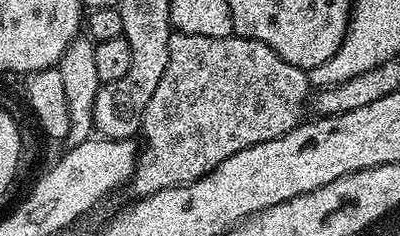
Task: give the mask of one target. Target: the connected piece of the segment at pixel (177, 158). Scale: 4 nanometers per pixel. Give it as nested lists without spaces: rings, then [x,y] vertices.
[[[172,33],[165,76],[161,76],[157,92],[153,92],[149,104],[145,104],[143,109],[141,142],[143,138],[144,143],[139,161],[135,163],[135,177],[129,183],[130,189],[135,189],[134,193],[142,196],[184,186],[213,172],[213,168],[229,160],[229,156],[289,132],[304,121],[303,105],[306,102],[308,105],[312,90],[307,71],[289,64],[289,60],[281,60],[281,56],[277,56],[273,48],[261,44],[261,40]]]

